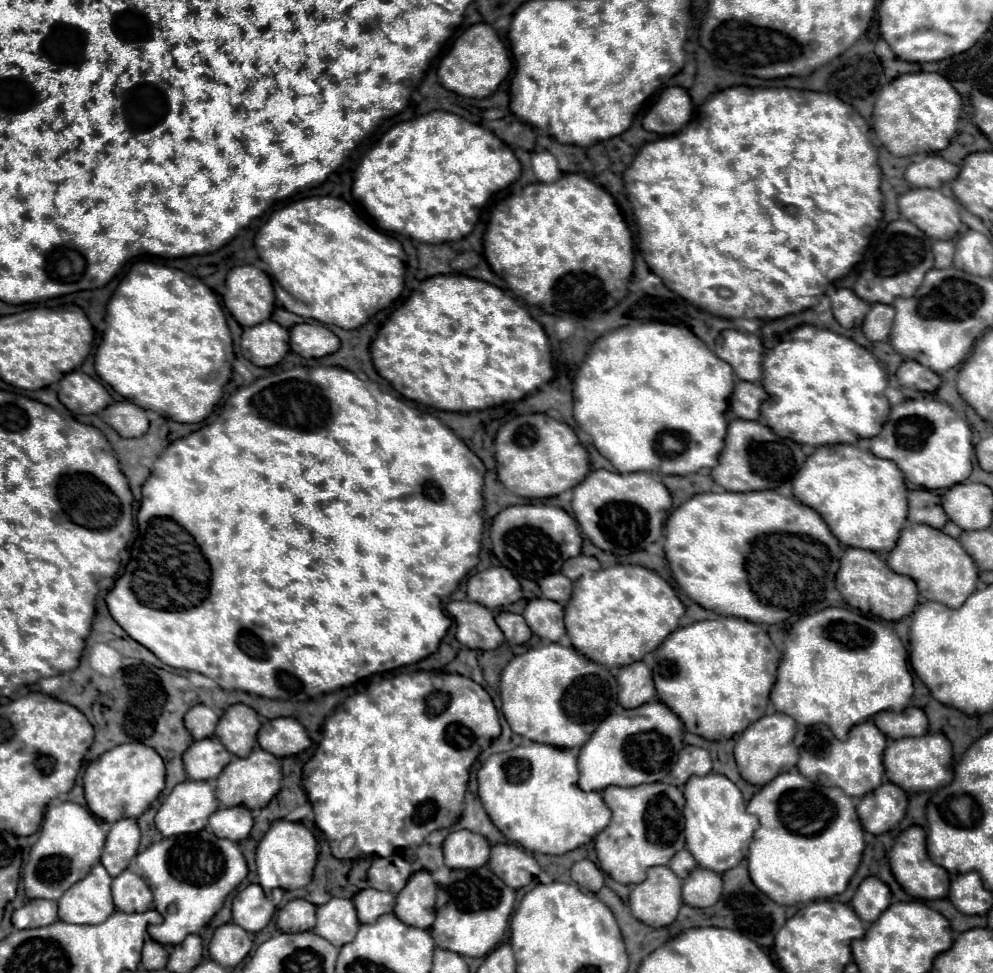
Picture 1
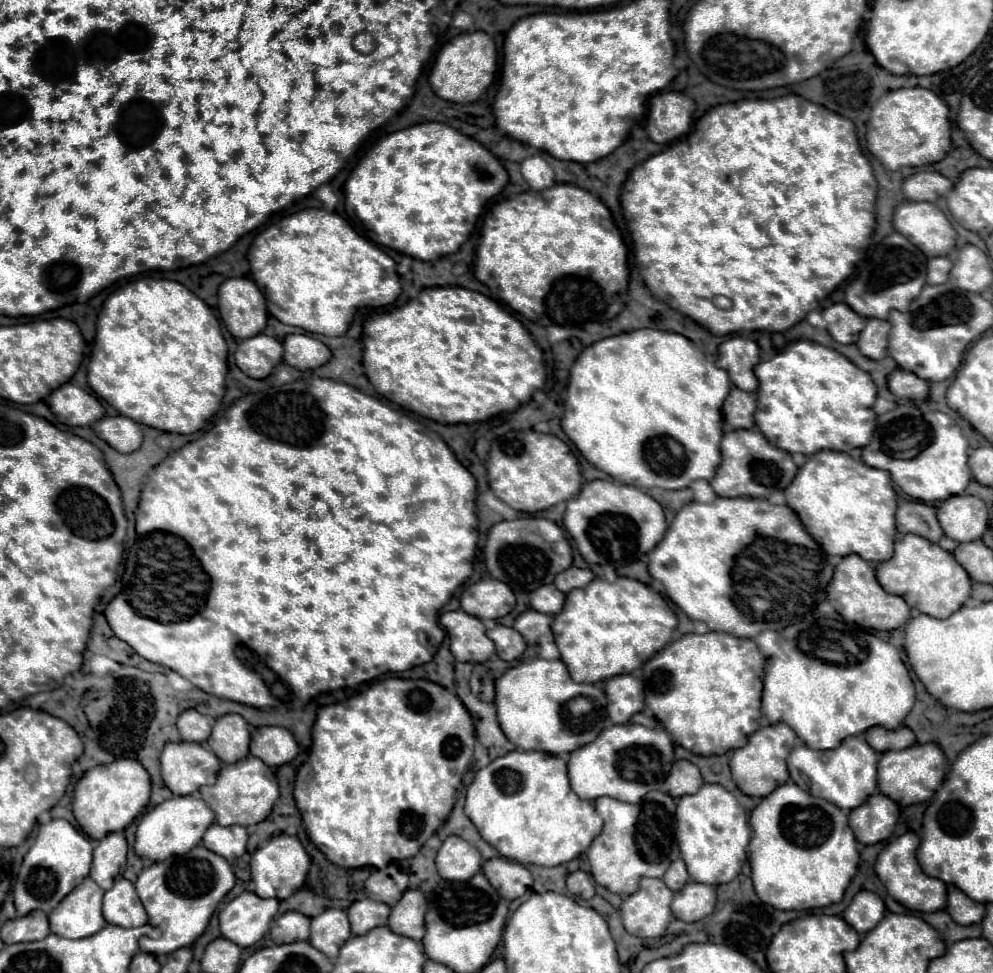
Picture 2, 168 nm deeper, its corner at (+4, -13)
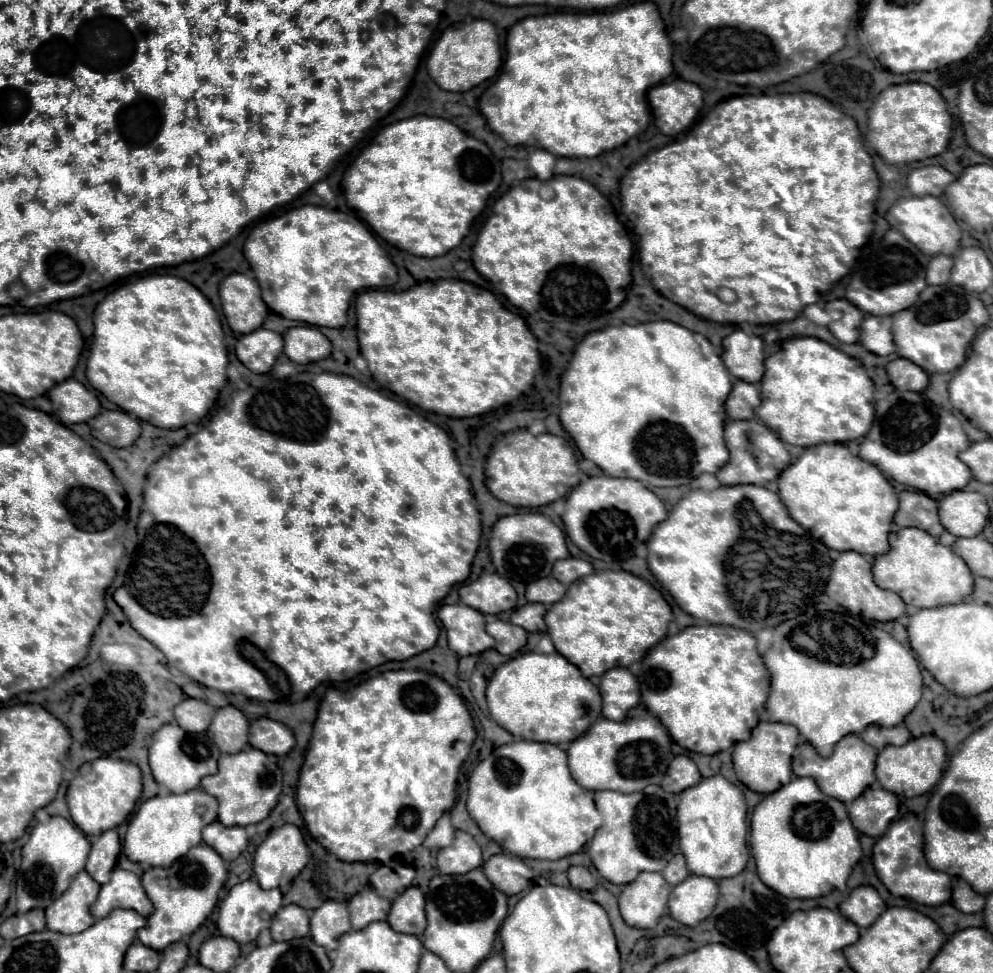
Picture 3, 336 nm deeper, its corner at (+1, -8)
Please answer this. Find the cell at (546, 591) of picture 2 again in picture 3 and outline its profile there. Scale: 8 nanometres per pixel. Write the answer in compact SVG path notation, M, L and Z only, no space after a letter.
M547 576L543 580L535 580L527 586L527 600L529 602L541 602L545 606L551 606L555 602L559 602L567 592L565 584L559 584L553 576Z

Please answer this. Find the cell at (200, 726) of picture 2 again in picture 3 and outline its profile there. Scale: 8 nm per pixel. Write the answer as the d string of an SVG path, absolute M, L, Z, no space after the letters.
M187 698L175 708L175 720L185 732L205 732L213 716L215 716L215 708L195 698Z

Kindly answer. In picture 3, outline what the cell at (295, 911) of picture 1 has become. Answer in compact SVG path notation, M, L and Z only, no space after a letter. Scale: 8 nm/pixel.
M297 904L283 906L271 924L273 940L293 940L309 936L309 914Z

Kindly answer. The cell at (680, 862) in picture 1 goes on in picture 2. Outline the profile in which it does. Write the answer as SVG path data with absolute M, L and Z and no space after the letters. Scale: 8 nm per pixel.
M682 859L672 861L672 865L670 865L670 867L668 867L668 871L664 873L662 881L668 885L668 889L672 889L672 891L680 891L680 889L690 881L684 861L682 861Z

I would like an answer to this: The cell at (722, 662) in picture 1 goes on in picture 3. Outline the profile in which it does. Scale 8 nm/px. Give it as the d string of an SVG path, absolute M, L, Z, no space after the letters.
M705 624L689 626L651 648L643 658L639 684L647 710L661 720L679 746L699 754L715 754L721 752L721 748L725 750L735 742L751 738L751 730L765 710L769 672L761 660L761 654L757 652L757 640L753 634L743 632L741 628Z

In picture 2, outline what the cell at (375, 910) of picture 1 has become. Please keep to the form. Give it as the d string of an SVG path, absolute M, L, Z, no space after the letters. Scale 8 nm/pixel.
M360 899L354 901L348 907L348 919L350 919L350 929L354 935L364 935L374 927L386 925L390 915L390 907L386 903L378 903L372 899Z

